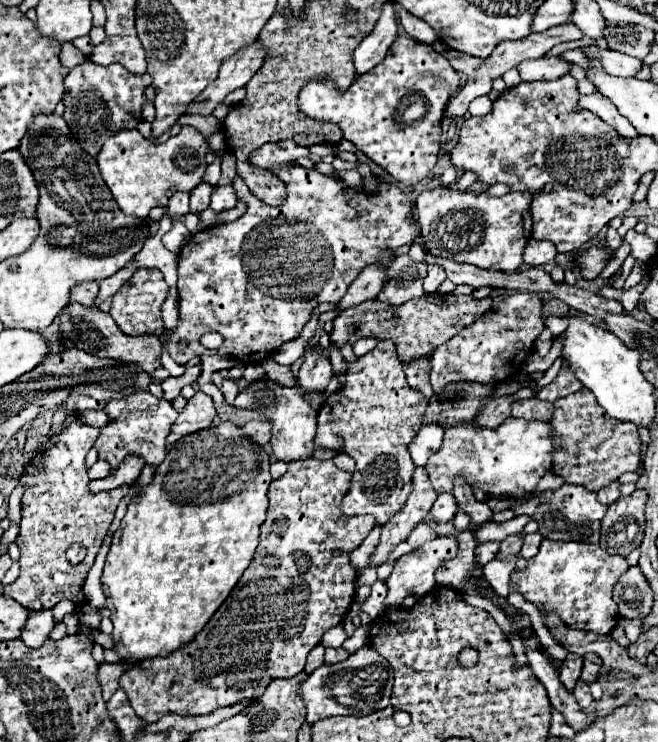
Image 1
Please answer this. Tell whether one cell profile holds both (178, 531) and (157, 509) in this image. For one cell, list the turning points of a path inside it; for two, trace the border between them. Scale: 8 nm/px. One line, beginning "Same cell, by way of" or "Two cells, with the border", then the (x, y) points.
Same cell, by way of (173, 516)

